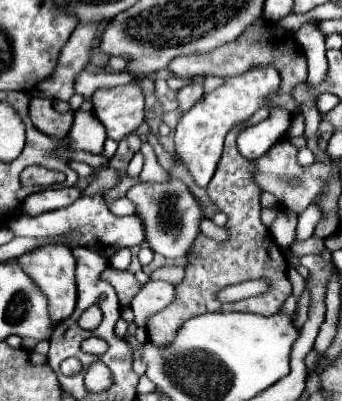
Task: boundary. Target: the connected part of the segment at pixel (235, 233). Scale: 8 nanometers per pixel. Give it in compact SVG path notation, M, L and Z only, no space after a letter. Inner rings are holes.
M261 107L249 121L245 121L245 125L233 127L227 133L221 161L217 165L217 171L215 171L211 183L207 185L209 199L219 207L221 213L227 215L227 223L223 227L227 231L227 239L215 241L215 239L207 237L205 233L197 235L197 239L191 247L191 257L187 259L185 277L181 283L175 285L175 299L163 311L153 313L147 319L147 333L153 343L165 345L165 341L169 341L169 337L173 337L173 333L189 317L209 313L209 311L243 311L243 313L259 313L265 317L275 315L281 309L283 301L291 295L291 283L287 279L287 261L283 257L283 251L277 247L277 243L269 235L267 227L259 219L261 189L257 189L257 185L253 183L253 169L251 169L249 161L237 151L237 143L235 143L239 131L243 127L261 123L267 117L269 117L269 109ZM259 277L271 279L269 293L265 293L261 297L253 297L253 299L243 299L237 303L221 303L217 299L217 293L223 287L237 285L237 283L243 283L249 279L259 279Z

